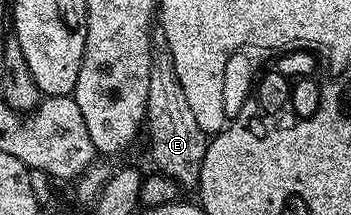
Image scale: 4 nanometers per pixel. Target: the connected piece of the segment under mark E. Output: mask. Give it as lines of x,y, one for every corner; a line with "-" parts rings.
159,31
152,34
152,62
150,63
150,95
148,96
148,112
146,114
146,137
152,144
152,161
159,172
174,179
181,190
195,190
200,184
200,168
202,159
208,150
209,138
198,127
190,106
186,104
186,94
182,91
182,83
178,83
178,75
174,71
174,59
170,55
170,47
166,43
166,35

